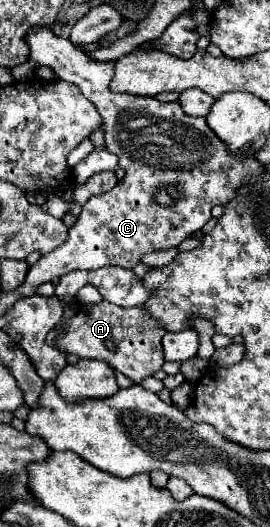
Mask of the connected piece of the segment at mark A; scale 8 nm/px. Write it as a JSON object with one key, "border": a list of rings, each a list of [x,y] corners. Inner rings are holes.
{"border":[[[112,303],[80,305],[76,315],[64,327],[64,335],[56,339],[56,347],[64,353],[76,353],[84,359],[106,361],[112,369],[124,373],[132,383],[140,383],[152,377],[164,365],[164,353],[160,339],[164,329],[156,327],[142,307],[116,307]]]}

